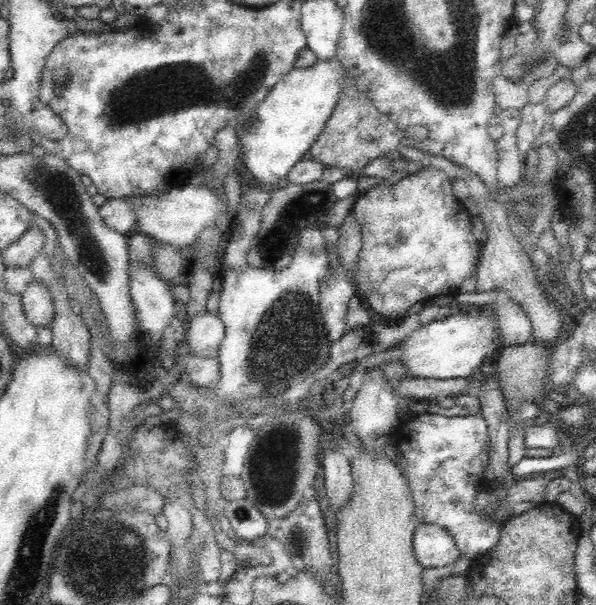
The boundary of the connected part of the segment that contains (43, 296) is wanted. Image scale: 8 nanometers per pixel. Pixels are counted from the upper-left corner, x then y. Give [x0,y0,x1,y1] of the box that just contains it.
[21,279,55,328]

